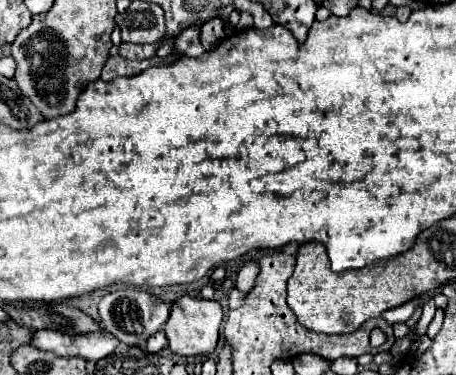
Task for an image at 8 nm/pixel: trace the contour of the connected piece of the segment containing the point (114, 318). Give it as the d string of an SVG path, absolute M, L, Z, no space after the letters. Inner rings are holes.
M119 288L109 292L99 302L99 316L109 334L113 334L119 342L127 346L141 346L151 334L159 332L161 326L169 318L169 306L159 298L151 296L149 292L135 290L135 288Z

